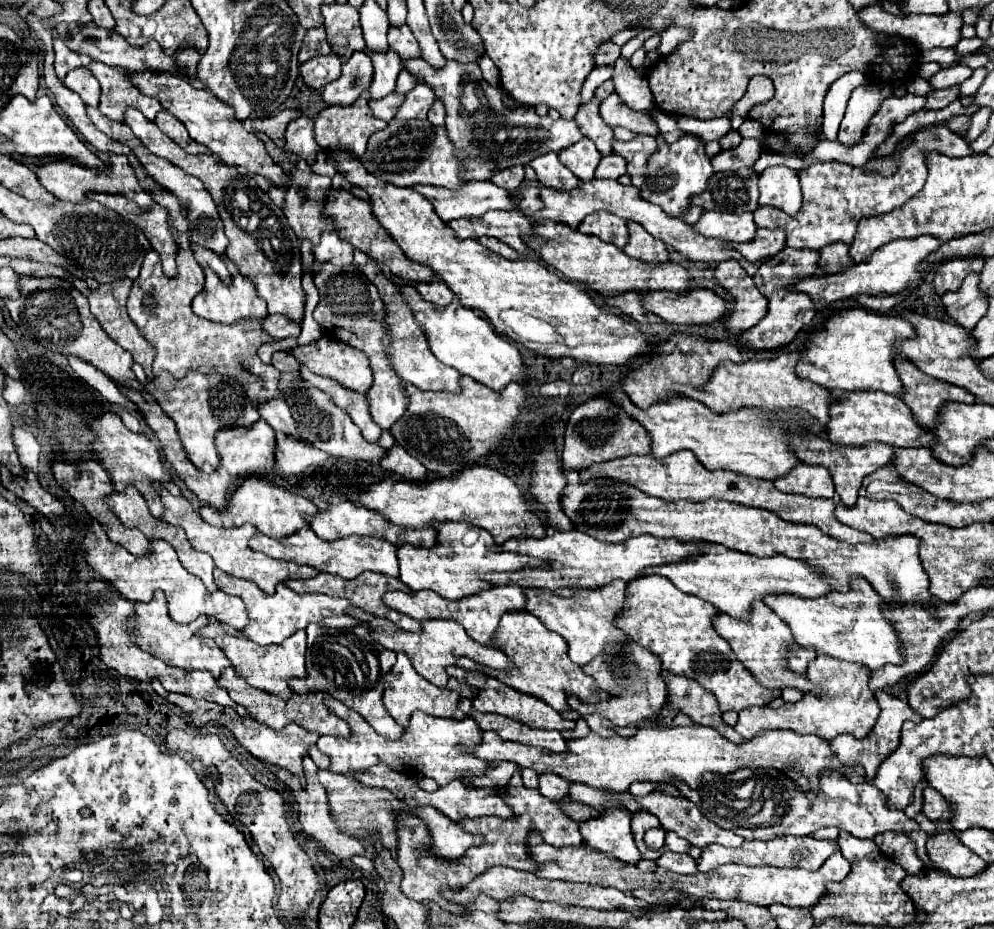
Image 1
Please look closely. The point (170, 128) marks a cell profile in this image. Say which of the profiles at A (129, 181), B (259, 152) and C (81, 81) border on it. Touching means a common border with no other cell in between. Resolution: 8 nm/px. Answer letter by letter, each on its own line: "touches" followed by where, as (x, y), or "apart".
A: apart
B: touches (185, 128)
C: apart

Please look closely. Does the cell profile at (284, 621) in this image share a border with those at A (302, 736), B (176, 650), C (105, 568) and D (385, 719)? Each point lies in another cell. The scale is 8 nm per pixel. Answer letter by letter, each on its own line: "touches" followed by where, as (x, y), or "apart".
A: apart
B: apart
C: touches (244, 606)
D: touches (331, 627)

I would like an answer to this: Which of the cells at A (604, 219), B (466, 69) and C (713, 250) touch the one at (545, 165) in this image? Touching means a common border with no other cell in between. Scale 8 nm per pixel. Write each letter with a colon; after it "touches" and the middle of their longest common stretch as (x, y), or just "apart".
A: apart
B: touches (543, 154)
C: touches (558, 189)

